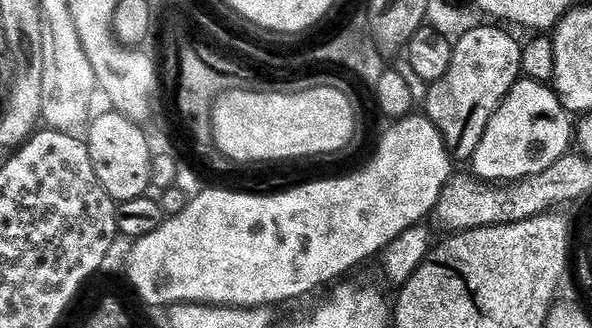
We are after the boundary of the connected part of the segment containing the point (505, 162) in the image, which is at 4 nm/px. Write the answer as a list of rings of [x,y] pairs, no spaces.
[[[521,77],[517,83],[510,89],[510,93],[502,101],[502,105],[494,113],[494,117],[490,117],[490,121],[486,125],[486,133],[482,133],[482,141],[478,141],[478,149],[472,154],[470,160],[470,166],[473,167],[475,178],[480,181],[487,181],[492,185],[507,185],[514,183],[518,179],[531,179],[533,175],[542,173],[546,169],[550,169],[550,165],[554,165],[554,161],[558,161],[563,155],[569,154],[571,143],[574,143],[574,119],[562,104],[560,104],[560,98],[557,97],[555,90],[549,84],[539,83],[533,79],[526,79]]]

